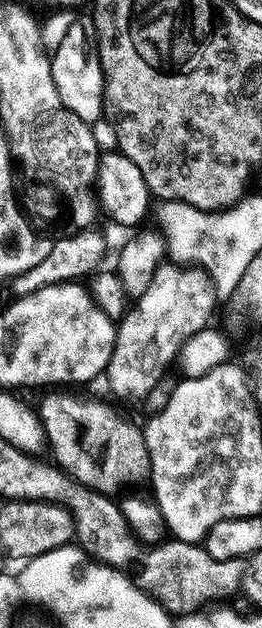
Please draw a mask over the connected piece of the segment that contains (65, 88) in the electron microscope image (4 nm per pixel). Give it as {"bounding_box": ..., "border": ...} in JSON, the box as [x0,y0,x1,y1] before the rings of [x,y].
{"bounding_box":[50,19,104,126],"border":[[[75,19],[74,24],[68,28],[64,40],[60,42],[59,49],[50,56],[50,73],[52,74],[52,82],[56,82],[60,102],[64,102],[64,106],[68,106],[68,110],[72,110],[72,114],[76,114],[76,118],[80,118],[91,126],[97,125],[98,119],[100,121],[103,119],[102,91],[104,90],[104,82],[102,81],[102,67],[98,57],[98,42],[94,38],[94,25],[89,19]]]}

